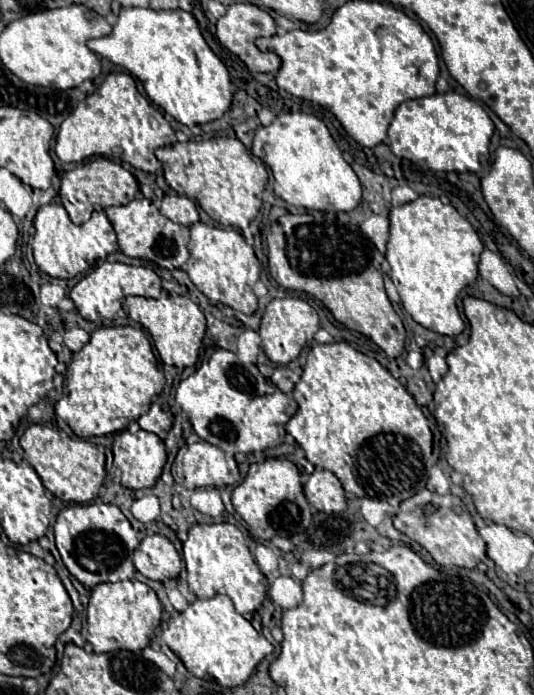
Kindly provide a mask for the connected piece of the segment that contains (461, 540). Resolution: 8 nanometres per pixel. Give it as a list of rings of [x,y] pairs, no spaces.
[[[422,489],[414,497],[400,503],[394,517],[394,527],[412,541],[420,543],[438,565],[474,569],[478,563],[488,559],[484,541],[480,541],[480,535],[466,505],[454,495],[438,495]]]

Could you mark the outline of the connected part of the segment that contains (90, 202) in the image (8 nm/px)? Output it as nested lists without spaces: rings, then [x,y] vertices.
[[[92,159],[76,169],[68,171],[62,177],[60,185],[60,199],[71,221],[81,224],[90,219],[94,211],[104,211],[112,205],[126,205],[138,197],[138,181],[136,177],[126,171],[122,165],[112,163],[110,159]]]

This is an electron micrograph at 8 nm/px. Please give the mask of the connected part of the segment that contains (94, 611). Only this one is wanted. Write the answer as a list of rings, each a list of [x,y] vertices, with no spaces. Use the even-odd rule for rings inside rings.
[[[140,581],[122,583],[102,583],[92,589],[90,603],[86,609],[88,621],[88,643],[92,643],[96,653],[108,651],[142,651],[150,643],[155,629],[160,625],[162,605],[156,593]]]

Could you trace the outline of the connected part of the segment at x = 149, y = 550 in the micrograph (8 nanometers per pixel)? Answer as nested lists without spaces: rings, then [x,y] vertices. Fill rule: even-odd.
[[[148,535],[132,555],[134,567],[148,579],[166,581],[180,573],[180,555],[164,535]]]

